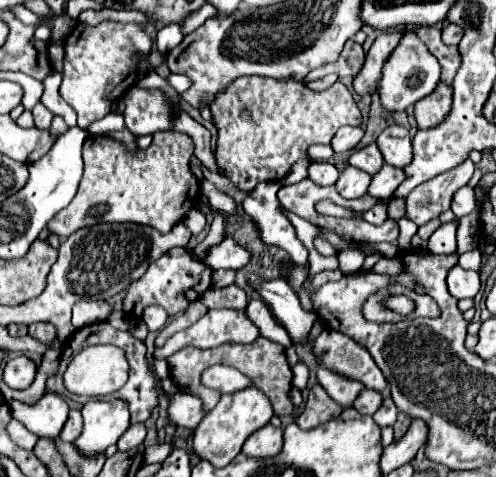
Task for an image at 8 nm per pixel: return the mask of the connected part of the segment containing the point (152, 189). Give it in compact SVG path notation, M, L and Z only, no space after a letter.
M176 131L154 133L148 149L130 155L106 135L90 135L84 143L84 177L76 197L50 223L50 233L72 235L94 223L140 223L168 233L196 205L200 181L190 171L194 143L190 135Z

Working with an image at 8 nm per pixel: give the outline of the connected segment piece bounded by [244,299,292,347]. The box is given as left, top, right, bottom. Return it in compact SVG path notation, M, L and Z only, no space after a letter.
M250 299L250 303L246 305L244 313L260 329L260 335L280 343L282 347L292 345L286 329L276 321L270 309L260 309L260 299Z

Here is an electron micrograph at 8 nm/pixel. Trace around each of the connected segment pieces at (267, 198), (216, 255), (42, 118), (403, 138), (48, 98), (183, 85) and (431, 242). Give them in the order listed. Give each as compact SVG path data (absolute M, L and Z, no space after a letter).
M282 181L260 183L256 189L242 201L244 211L256 221L264 243L282 247L296 265L308 267L308 249L296 237L294 225L284 215L284 207L278 203L276 191L282 187Z
M224 235L224 239L218 245L212 245L204 253L204 257L196 259L212 269L240 269L250 261L250 253L244 247L240 247L234 241L234 237Z
M38 103L34 109L32 109L32 115L34 115L34 127L40 127L40 129L50 129L50 121L52 121L52 113L42 105Z
M402 125L386 127L380 133L376 143L388 165L406 167L412 161L412 143L410 143L410 133L406 127Z
M54 71L52 75L46 77L44 81L44 95L42 95L42 103L54 113L54 115L60 115L64 117L66 125L76 125L76 113L72 111L72 107L60 97L58 93L58 87L60 87L60 81L62 81L62 75L58 71Z
M170 73L166 77L166 81L178 91L178 93L184 93L188 87L190 87L190 79L186 75L178 75L178 73Z
M448 221L442 223L428 239L428 251L432 253L452 253L456 251L456 231L458 231L458 223Z

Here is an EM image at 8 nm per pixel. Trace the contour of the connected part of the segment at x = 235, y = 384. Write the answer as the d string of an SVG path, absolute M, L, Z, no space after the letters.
M212 365L202 373L202 383L220 393L234 393L246 387L252 387L252 381L240 371L226 365Z

